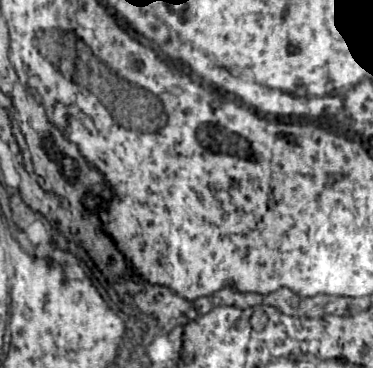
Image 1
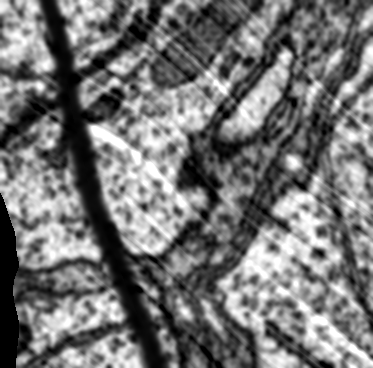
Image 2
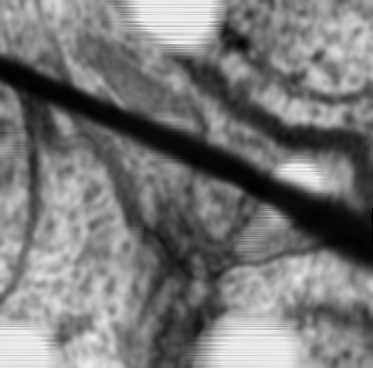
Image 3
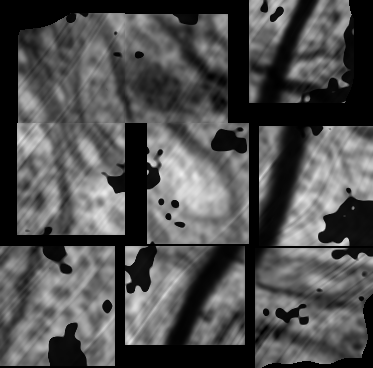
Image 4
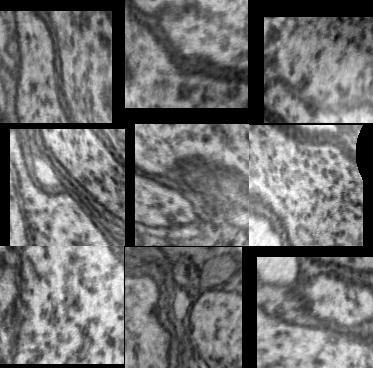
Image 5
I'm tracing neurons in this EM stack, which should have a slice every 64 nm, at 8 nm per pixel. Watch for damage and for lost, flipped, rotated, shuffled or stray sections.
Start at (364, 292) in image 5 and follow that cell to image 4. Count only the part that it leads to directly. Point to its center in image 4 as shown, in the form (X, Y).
(329, 286)

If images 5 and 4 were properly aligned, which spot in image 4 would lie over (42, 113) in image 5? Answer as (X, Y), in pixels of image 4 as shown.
(105, 105)

